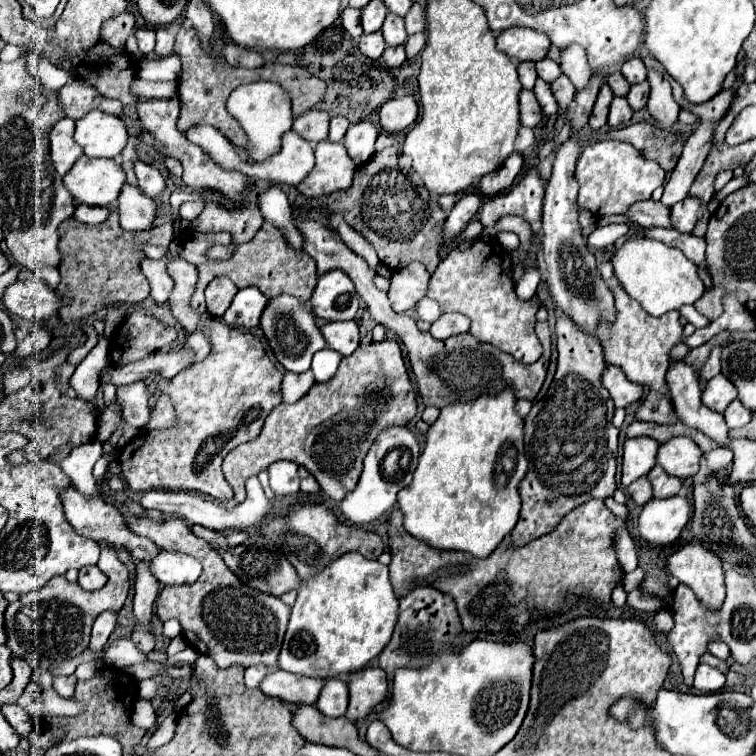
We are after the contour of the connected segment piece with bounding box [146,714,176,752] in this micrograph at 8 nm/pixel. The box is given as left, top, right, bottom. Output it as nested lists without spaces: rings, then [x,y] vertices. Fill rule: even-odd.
[[[170,714],[170,716],[156,728],[156,732],[152,734],[152,738],[150,738],[146,750],[148,750],[148,752],[154,752],[158,746],[168,744],[168,742],[174,738],[174,730],[176,730],[176,714]]]

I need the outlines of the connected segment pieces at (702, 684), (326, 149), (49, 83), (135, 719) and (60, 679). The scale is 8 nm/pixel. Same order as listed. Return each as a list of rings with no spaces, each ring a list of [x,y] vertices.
[[[700,664],[694,676],[694,688],[700,692],[718,692],[724,686],[724,674],[708,664]]]
[[[322,140],[316,146],[316,166],[314,170],[298,184],[298,192],[306,198],[328,196],[336,190],[348,190],[356,164],[346,154],[342,142]]]
[[[30,56],[28,70],[32,70],[32,74],[36,76],[36,80],[44,88],[56,88],[56,90],[60,90],[64,84],[72,82],[72,76],[68,72],[64,72],[62,68],[52,66],[48,60],[42,60],[42,56]]]
[[[136,700],[134,704],[134,710],[132,710],[132,724],[144,728],[144,730],[150,730],[156,722],[156,712],[152,708],[152,704],[148,700]]]
[[[56,676],[54,678],[54,690],[62,698],[72,698],[74,696],[74,686],[76,686],[76,676]]]

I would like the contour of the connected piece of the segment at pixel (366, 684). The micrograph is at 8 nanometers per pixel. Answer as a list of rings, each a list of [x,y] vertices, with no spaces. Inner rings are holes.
[[[364,668],[362,672],[352,672],[348,688],[350,706],[346,718],[350,722],[364,720],[388,694],[386,672],[382,672],[382,668]]]

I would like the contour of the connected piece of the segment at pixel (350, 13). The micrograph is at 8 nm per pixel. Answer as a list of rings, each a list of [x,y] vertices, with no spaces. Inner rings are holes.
[[[350,6],[342,10],[342,26],[352,38],[360,38],[362,36],[360,14],[362,14],[362,10],[356,10],[356,8],[350,8]]]

